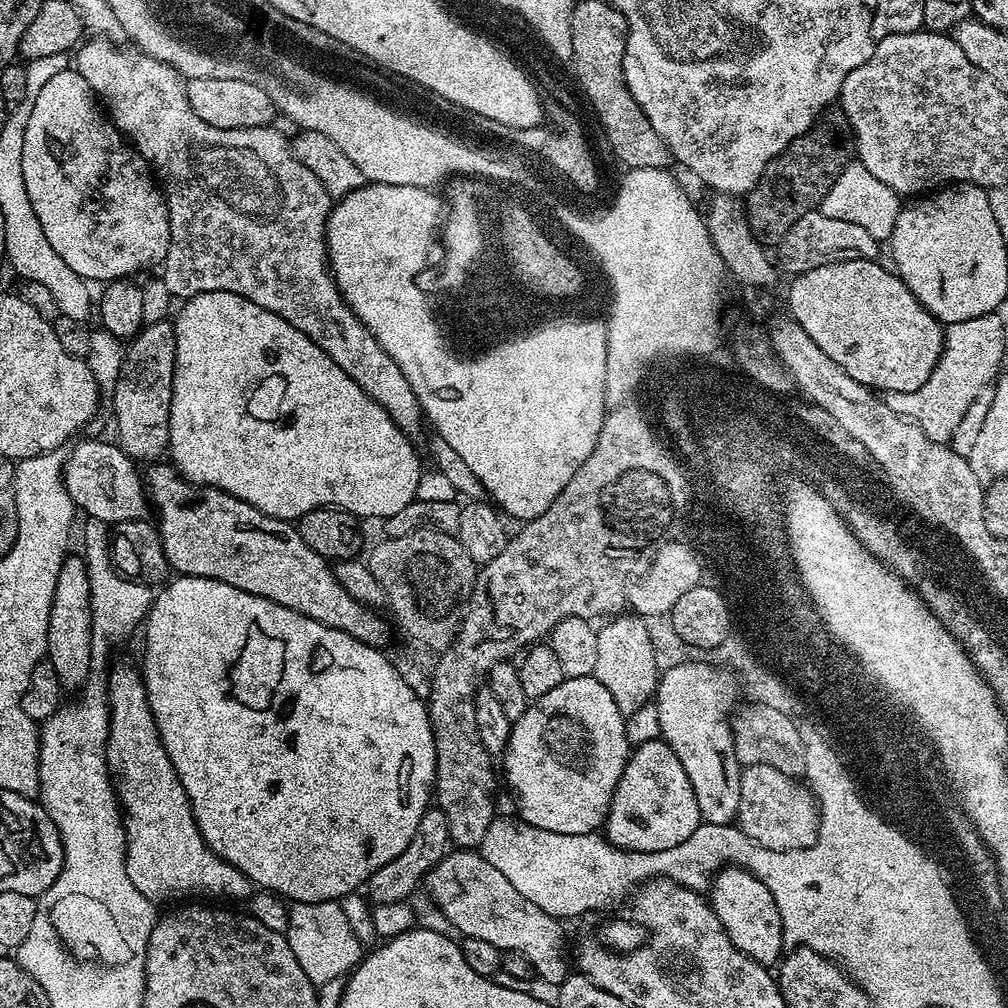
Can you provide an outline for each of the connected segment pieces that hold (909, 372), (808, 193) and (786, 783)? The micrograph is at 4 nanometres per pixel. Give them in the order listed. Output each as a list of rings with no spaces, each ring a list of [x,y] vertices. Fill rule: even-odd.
[[[843,260],[814,266],[814,270],[793,275],[791,280],[787,311],[818,342],[818,350],[834,358],[854,382],[862,382],[873,390],[911,390],[930,378],[944,349],[944,328],[920,305],[891,267],[883,268],[876,260]]]
[[[813,126],[794,138],[762,170],[758,182],[746,194],[743,201],[750,230],[756,239],[765,246],[775,245],[802,218],[802,214],[819,209],[826,198],[830,186],[842,174],[845,164],[849,163],[850,152],[840,145],[840,140],[832,132],[821,126]]]
[[[750,764],[741,771],[736,820],[755,844],[772,852],[793,852],[816,841],[816,830],[820,827],[818,805],[811,791],[796,782],[769,764]]]

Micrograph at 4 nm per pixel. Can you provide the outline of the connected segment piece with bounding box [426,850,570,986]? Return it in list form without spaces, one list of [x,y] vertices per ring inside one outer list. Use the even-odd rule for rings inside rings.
[[[452,850],[437,862],[426,877],[426,888],[432,895],[440,912],[460,931],[461,937],[483,938],[486,942],[498,946],[504,952],[521,952],[530,958],[533,973],[541,976],[546,983],[558,986],[570,974],[568,960],[564,957],[564,936],[560,933],[561,921],[544,913],[534,903],[528,901],[510,884],[509,879],[486,862],[486,858],[476,850]]]

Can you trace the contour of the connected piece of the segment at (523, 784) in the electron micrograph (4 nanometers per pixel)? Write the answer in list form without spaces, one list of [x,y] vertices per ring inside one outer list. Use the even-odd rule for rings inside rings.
[[[595,675],[583,676],[582,678],[566,678],[550,694],[542,694],[537,700],[531,701],[528,709],[522,714],[522,718],[512,721],[512,733],[508,749],[504,751],[502,763],[504,763],[504,776],[516,795],[516,808],[520,811],[519,819],[530,827],[553,831],[556,834],[586,834],[596,832],[608,819],[608,807],[612,801],[614,790],[618,786],[618,778],[622,778],[622,770],[626,766],[630,755],[630,743],[628,744],[628,732],[624,729],[626,718],[618,710],[614,698],[610,698],[610,690],[598,682]]]

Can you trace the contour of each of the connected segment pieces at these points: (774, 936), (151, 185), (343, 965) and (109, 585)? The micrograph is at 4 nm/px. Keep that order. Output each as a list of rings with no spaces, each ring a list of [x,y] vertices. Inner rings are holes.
[[[732,865],[725,866],[715,873],[711,884],[712,890],[708,893],[709,904],[715,916],[719,918],[720,925],[726,930],[727,936],[734,942],[735,948],[759,964],[775,965],[781,957],[784,943],[781,916],[770,890],[744,868]]]
[[[69,66],[51,78],[50,82],[39,91],[38,98],[34,101],[34,110],[31,111],[30,122],[26,122],[25,141],[22,145],[22,177],[25,179],[30,205],[34,206],[34,214],[38,218],[38,226],[42,226],[42,234],[46,234],[46,242],[54,246],[54,254],[58,254],[58,258],[62,258],[62,262],[66,262],[74,270],[74,274],[78,274],[85,282],[93,282],[92,280],[109,282],[132,278],[136,276],[135,272],[140,272],[151,264],[159,265],[166,258],[166,250],[170,246],[168,201],[164,199],[163,191],[155,175],[150,171],[149,165],[105,115],[92,92],[92,87],[75,67]]]
[[[334,900],[318,903],[294,902],[289,907],[285,936],[299,966],[314,985],[319,986],[345,977],[363,959],[362,944],[342,907],[344,906],[339,901]]]
[[[85,519],[84,549],[86,574],[90,578],[90,598],[92,599],[92,654],[100,658],[108,652],[111,644],[120,644],[132,631],[141,627],[152,607],[154,592],[149,585],[127,580],[116,571],[112,556],[108,553],[109,529],[100,520]]]

